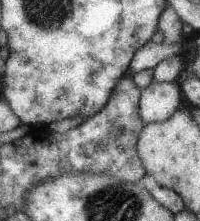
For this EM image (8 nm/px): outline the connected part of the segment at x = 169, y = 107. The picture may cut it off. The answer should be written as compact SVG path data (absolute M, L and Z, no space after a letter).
M151 81L147 87L141 89L138 101L138 114L141 121L147 125L167 121L173 112L181 105L179 83L157 83Z

